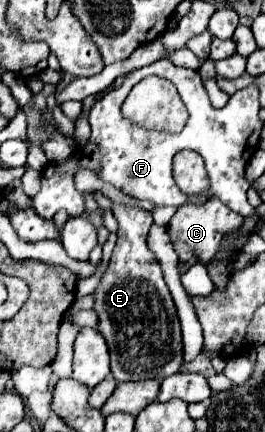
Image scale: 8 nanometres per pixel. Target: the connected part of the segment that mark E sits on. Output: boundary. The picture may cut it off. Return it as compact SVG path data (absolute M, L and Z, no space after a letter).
M115 205L113 215L119 221L119 231L109 267L95 289L93 309L99 315L97 329L109 345L111 373L119 383L163 379L181 369L183 345L179 319L175 317L175 303L163 281L161 265L147 245L151 227L149 211Z

